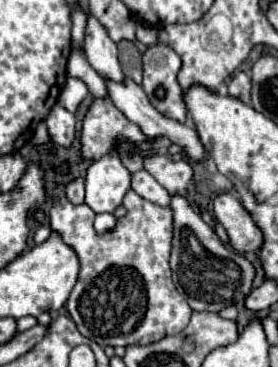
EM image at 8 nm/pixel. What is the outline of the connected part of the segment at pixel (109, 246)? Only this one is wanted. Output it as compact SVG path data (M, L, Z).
M57 183L49 193L53 199L51 211L49 211L51 229L59 231L63 241L77 251L79 263L81 263L79 279L67 301L69 315L75 321L75 325L79 327L79 331L85 337L95 339L101 347L105 347L105 345L111 345L111 347L149 345L163 337L181 333L187 327L193 311L187 305L187 299L183 299L183 295L179 295L175 291L175 285L171 281L169 253L171 253L171 239L173 239L173 209L155 205L155 203L139 197L133 189L129 189L123 199L123 207L127 209L127 215L121 217L111 231L97 235L93 229L95 213L85 203L73 205L65 195L63 183Z

